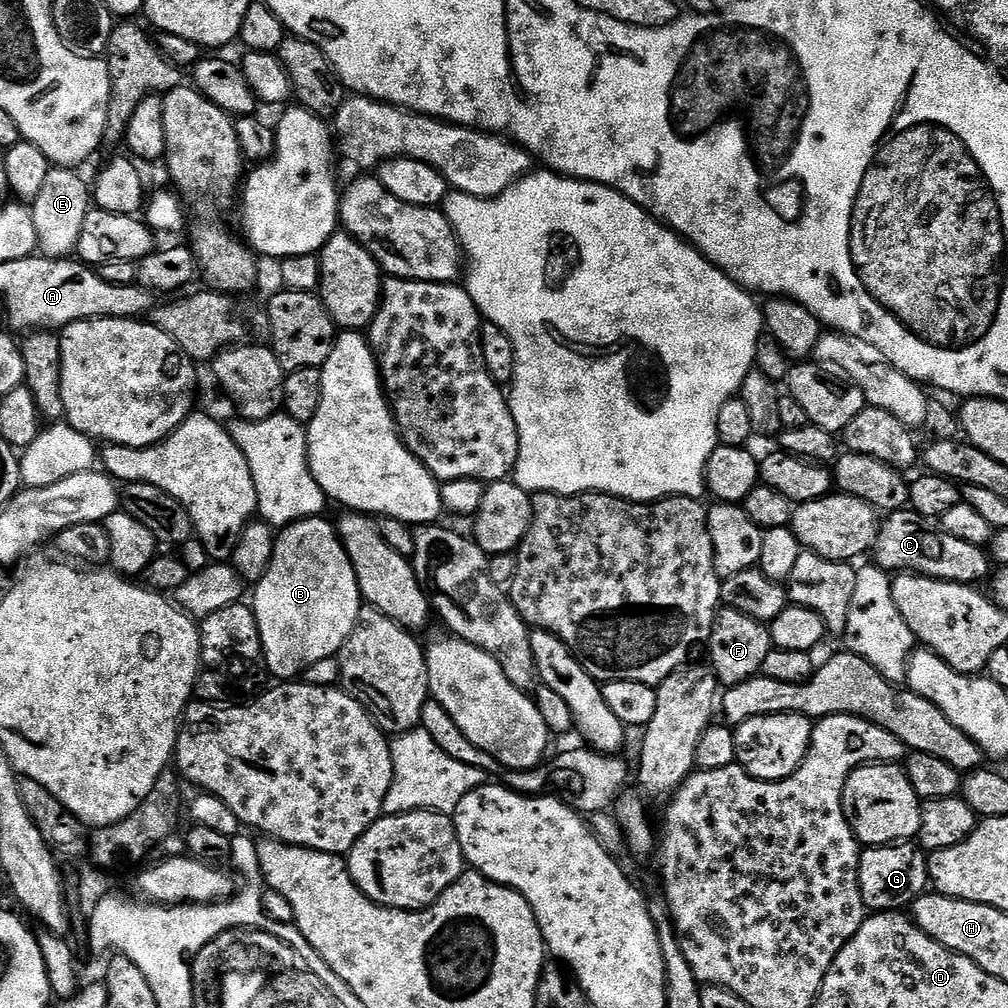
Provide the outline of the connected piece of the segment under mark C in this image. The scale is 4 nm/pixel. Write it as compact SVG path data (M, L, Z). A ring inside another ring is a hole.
M911 510L893 512L887 517L888 520L879 525L875 543L872 545L871 555L876 555L875 567L883 568L889 574L915 574L934 578L935 580L949 580L955 584L979 585L979 580L987 581L994 565L985 549L979 544L962 542L950 534L943 532L935 523L929 522L924 517Z

